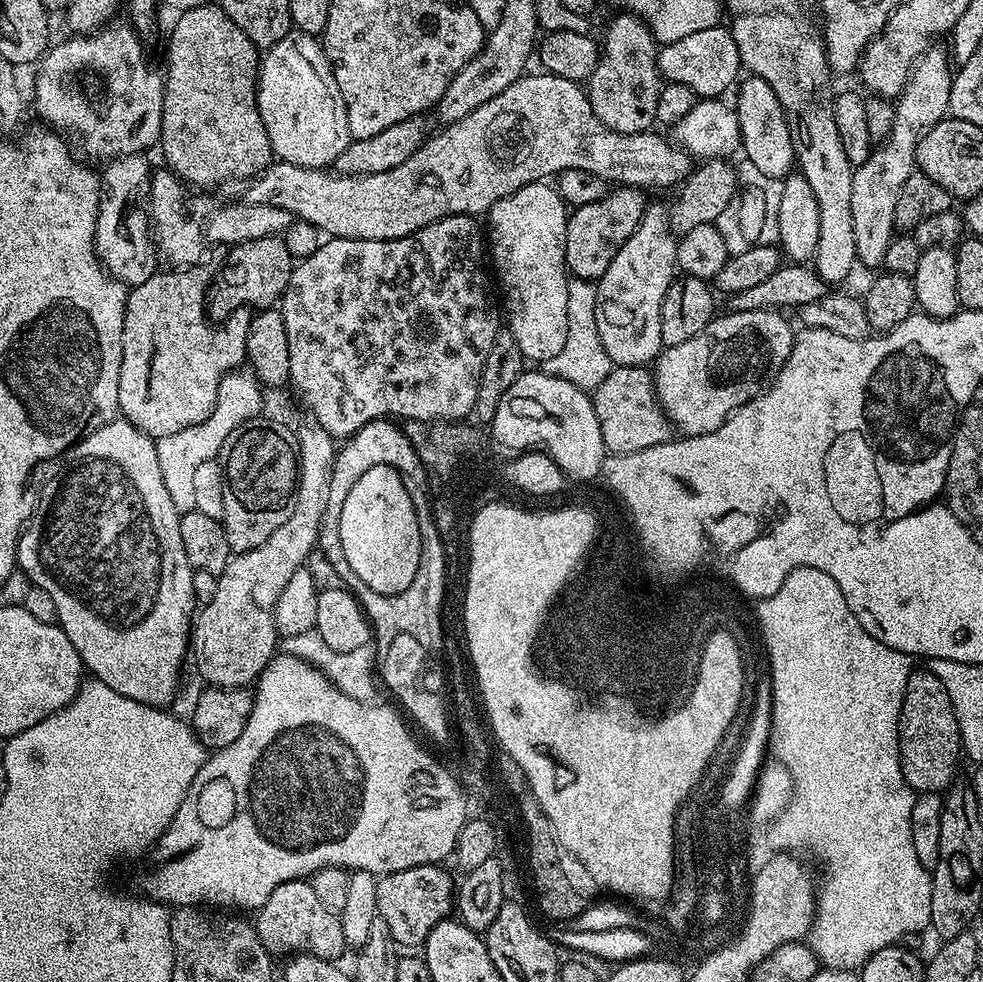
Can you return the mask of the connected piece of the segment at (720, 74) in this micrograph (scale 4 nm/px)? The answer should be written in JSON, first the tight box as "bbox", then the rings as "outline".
{"bbox":[656,26,742,98],"outline":[[[717,26],[710,30],[698,30],[694,34],[686,34],[686,38],[678,38],[678,42],[670,42],[663,45],[656,53],[656,64],[660,68],[660,75],[665,81],[690,86],[697,97],[700,98],[720,98],[725,94],[728,87],[737,83],[742,72],[738,46],[734,46],[734,38],[727,27]]]}

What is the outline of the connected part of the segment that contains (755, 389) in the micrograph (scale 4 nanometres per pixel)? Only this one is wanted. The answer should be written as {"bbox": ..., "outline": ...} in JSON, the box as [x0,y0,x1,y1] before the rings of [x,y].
{"bbox":[654,308,794,436],"outline":[[[763,308],[762,310],[746,310],[745,312],[733,312],[731,310],[725,312],[725,316],[720,316],[720,314],[713,315],[712,321],[701,332],[694,334],[694,338],[686,338],[686,342],[678,342],[678,346],[665,347],[654,361],[656,396],[660,400],[660,405],[664,407],[664,413],[668,415],[669,420],[672,421],[679,431],[681,428],[681,433],[684,436],[705,436],[714,430],[718,430],[718,426],[722,426],[722,422],[726,422],[726,418],[730,418],[730,414],[734,414],[743,404],[750,403],[751,400],[755,400],[760,395],[766,381],[769,378],[775,377],[792,353],[794,328],[788,325],[788,320],[784,317],[785,313],[783,311]]]}

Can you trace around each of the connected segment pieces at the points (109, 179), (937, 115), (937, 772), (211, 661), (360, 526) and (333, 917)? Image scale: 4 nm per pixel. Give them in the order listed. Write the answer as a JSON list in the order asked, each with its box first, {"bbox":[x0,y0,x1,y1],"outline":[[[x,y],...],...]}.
[{"bbox":[96,154,158,286],"outline":[[[144,154],[122,156],[119,160],[107,161],[105,172],[100,176],[100,205],[98,206],[98,222],[96,223],[96,257],[104,269],[115,280],[126,286],[135,286],[146,282],[158,271],[158,253],[150,231],[148,219],[148,195],[152,181],[153,165],[148,165],[149,157]]]},{"bbox":[850,47,954,265],"outline":[[[929,47],[928,51],[912,67],[912,73],[908,76],[904,91],[895,101],[894,130],[890,130],[890,134],[879,146],[873,147],[866,162],[855,165],[852,173],[850,214],[854,226],[856,260],[859,263],[883,265],[886,258],[886,246],[890,246],[892,237],[898,228],[896,222],[898,194],[902,190],[906,178],[910,178],[910,174],[917,171],[916,147],[918,142],[939,120],[943,120],[949,115],[948,103],[950,102],[954,68],[945,49],[943,52],[942,49],[936,47]]]},{"bbox":[898,667,962,794],"outline":[[[917,667],[906,682],[898,722],[898,750],[902,774],[917,794],[943,793],[957,779],[956,767],[960,764],[960,756],[962,760],[958,718],[950,694],[946,694],[946,686],[942,686],[940,679],[927,667]]]},{"bbox":[190,423,338,688],"outline":[[[307,423],[295,429],[300,481],[296,484],[292,516],[262,546],[235,553],[226,570],[215,577],[216,589],[208,605],[195,613],[190,628],[190,652],[193,657],[196,655],[196,668],[205,680],[203,683],[213,688],[243,688],[260,679],[262,670],[278,652],[274,615],[278,598],[291,576],[305,567],[304,559],[317,547],[338,444],[322,426]]]},{"bbox":[339,465,420,595],"outline":[[[389,465],[374,466],[359,478],[350,489],[339,515],[342,550],[350,562],[351,569],[366,582],[372,590],[382,595],[398,595],[414,582],[414,574],[420,569],[420,540],[418,518],[414,503],[407,492],[405,478]]]},{"bbox":[255,879,346,962],"outline":[[[307,879],[282,882],[255,916],[257,936],[268,953],[307,954],[336,962],[346,952],[339,915],[322,904]]]}]

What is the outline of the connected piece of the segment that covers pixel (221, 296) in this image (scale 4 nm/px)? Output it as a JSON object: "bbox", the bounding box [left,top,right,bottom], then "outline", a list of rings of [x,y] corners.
{"bbox":[206,235,294,322],"outline":[[[283,235],[254,238],[254,242],[242,242],[229,252],[232,253],[228,256],[228,265],[215,273],[206,297],[206,311],[212,322],[227,320],[229,314],[239,308],[259,310],[267,304],[275,305],[284,295],[294,267]]]}

